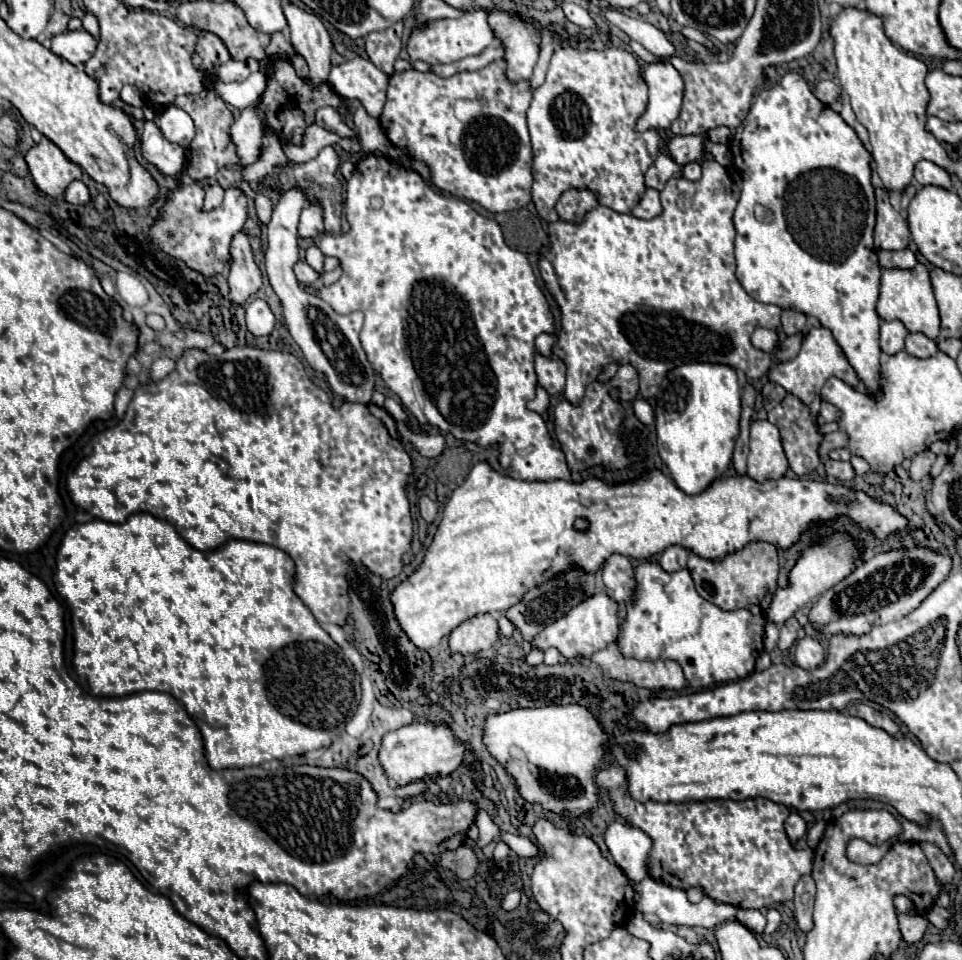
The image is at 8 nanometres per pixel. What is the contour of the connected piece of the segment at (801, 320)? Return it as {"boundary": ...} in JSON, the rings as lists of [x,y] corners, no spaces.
{"boundary":[[[783,310],[781,322],[783,322],[785,334],[797,334],[805,328],[805,314],[795,312],[795,310]]]}

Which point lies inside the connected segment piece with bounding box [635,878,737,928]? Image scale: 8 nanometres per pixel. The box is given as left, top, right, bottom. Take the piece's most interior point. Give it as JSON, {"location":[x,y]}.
{"location":[670,905]}

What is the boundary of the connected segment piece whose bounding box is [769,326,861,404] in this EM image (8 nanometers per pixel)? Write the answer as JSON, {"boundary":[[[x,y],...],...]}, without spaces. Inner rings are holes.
{"boundary":[[[817,326],[817,328],[809,330],[807,338],[803,340],[801,352],[797,354],[795,360],[781,362],[781,364],[777,364],[777,366],[773,366],[769,370],[769,380],[781,384],[789,394],[793,394],[795,398],[799,398],[803,404],[811,404],[811,400],[821,392],[825,380],[831,378],[831,376],[837,376],[837,378],[845,380],[847,384],[857,384],[857,388],[861,384],[861,380],[855,374],[853,366],[847,362],[843,350],[839,348],[839,344],[831,336],[831,332],[827,328],[823,328],[823,326]]]}

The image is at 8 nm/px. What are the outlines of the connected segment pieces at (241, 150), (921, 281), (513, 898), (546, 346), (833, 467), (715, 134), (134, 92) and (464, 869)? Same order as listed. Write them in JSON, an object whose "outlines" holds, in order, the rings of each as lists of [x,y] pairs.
{"outlines":[[[[257,102],[251,108],[243,110],[241,116],[233,122],[233,126],[229,130],[229,136],[231,136],[231,142],[235,144],[235,152],[239,156],[241,166],[253,164],[261,154],[263,128],[261,128],[261,120],[257,120],[257,112],[253,112],[253,108],[257,108]]],[[[919,262],[909,270],[885,268],[881,276],[881,296],[877,302],[877,312],[883,320],[901,320],[909,332],[925,332],[925,336],[935,340],[939,334],[939,312],[929,280],[929,270]]],[[[519,889],[508,892],[501,902],[503,909],[508,912],[515,910],[520,904],[521,894],[522,891]]],[[[540,334],[535,339],[535,351],[546,357],[552,357],[552,347],[556,341],[556,337],[552,334]]],[[[825,460],[825,472],[837,480],[851,480],[855,476],[851,462],[843,462],[843,460]]],[[[719,126],[715,130],[709,130],[707,132],[707,138],[711,142],[719,142],[719,144],[729,144],[729,138],[731,138],[731,130],[727,126]]],[[[123,86],[123,90],[121,90],[119,96],[121,96],[121,100],[123,100],[125,104],[129,104],[129,106],[133,106],[133,108],[141,108],[141,106],[145,104],[141,92],[139,92],[135,86]]],[[[459,846],[457,850],[447,850],[441,852],[437,858],[437,864],[441,868],[453,870],[457,878],[471,878],[477,870],[477,856],[471,848]]]]}

